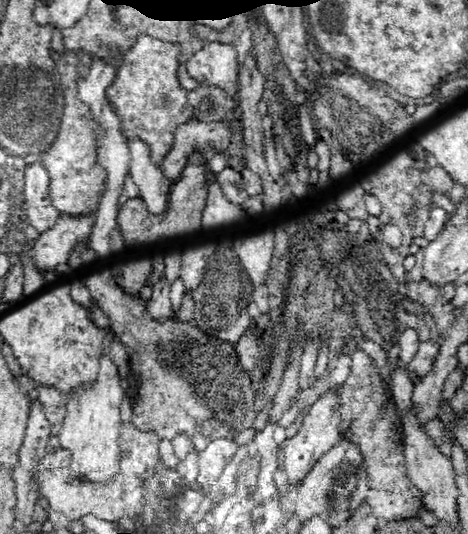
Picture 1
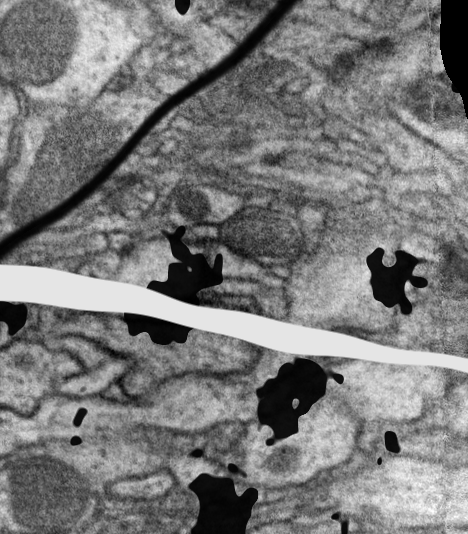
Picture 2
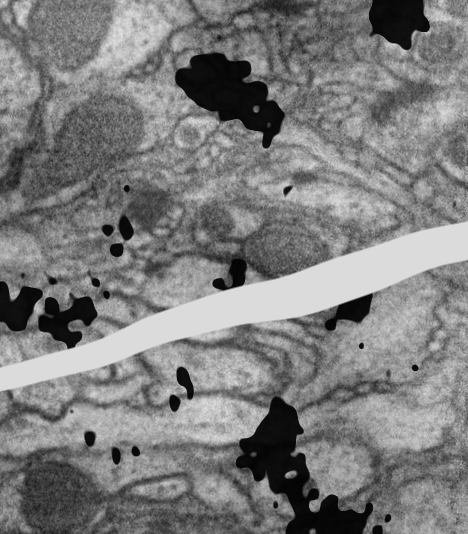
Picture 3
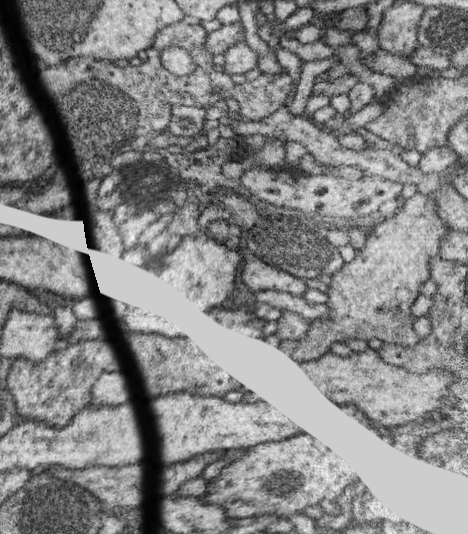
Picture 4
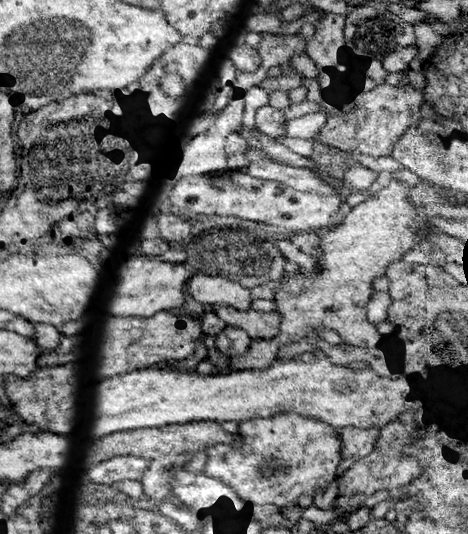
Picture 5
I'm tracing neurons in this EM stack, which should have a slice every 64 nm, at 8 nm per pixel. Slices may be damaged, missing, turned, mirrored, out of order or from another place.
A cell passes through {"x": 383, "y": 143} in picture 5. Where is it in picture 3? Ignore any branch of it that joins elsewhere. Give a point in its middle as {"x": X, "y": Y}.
{"x": 406, "y": 128}

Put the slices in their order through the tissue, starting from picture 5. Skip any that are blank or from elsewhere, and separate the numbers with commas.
5, 4, 3, 2, 1

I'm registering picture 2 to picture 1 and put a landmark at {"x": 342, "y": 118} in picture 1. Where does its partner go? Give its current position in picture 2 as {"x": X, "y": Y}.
{"x": 51, "y": 180}

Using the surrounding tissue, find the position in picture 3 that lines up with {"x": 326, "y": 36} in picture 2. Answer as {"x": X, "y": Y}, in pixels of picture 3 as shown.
{"x": 371, "y": 73}

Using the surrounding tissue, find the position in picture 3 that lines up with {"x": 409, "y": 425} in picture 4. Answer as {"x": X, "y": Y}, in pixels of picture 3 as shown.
{"x": 406, "y": 464}

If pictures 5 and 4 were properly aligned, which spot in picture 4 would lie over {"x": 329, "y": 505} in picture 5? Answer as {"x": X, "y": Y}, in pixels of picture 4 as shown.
{"x": 335, "y": 526}

